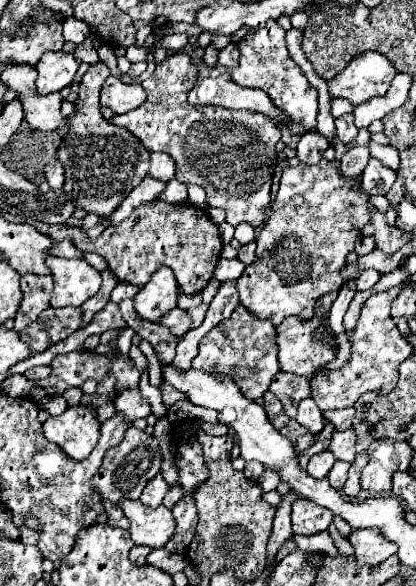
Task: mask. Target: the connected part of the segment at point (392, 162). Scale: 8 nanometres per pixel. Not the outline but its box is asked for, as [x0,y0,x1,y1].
[368,140,400,170]

